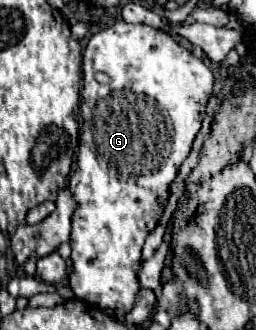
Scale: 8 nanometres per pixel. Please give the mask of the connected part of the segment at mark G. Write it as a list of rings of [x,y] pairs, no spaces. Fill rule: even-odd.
[[[124,20],[96,32],[88,40],[84,54],[84,92],[80,106],[84,118],[80,140],[84,146],[78,152],[78,168],[68,180],[78,202],[72,218],[72,272],[68,284],[76,298],[100,308],[110,308],[116,314],[126,314],[136,306],[140,290],[138,270],[142,264],[142,244],[158,226],[168,200],[168,186],[176,178],[180,164],[192,148],[194,136],[200,130],[202,112],[212,94],[214,74],[204,60],[194,58],[186,48],[174,42],[168,32],[146,24],[128,24]],[[96,72],[108,74],[110,82],[100,84]]]

